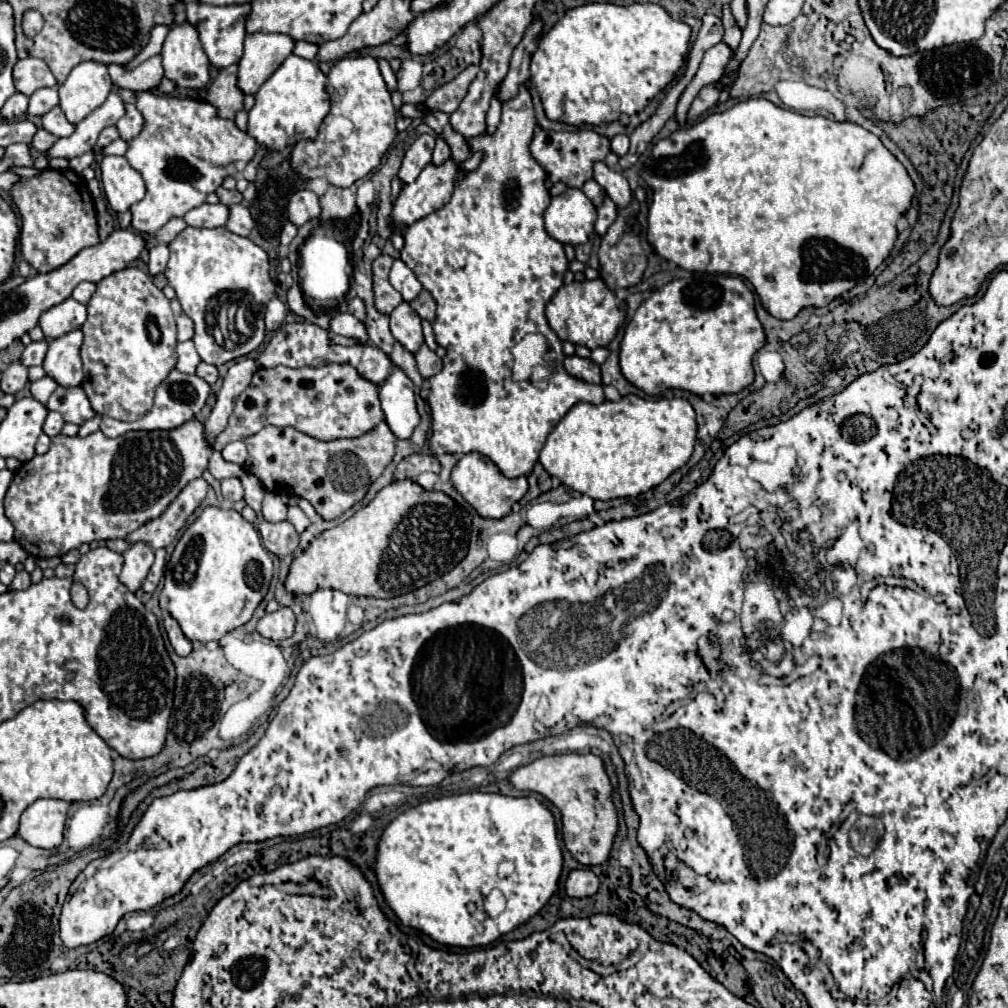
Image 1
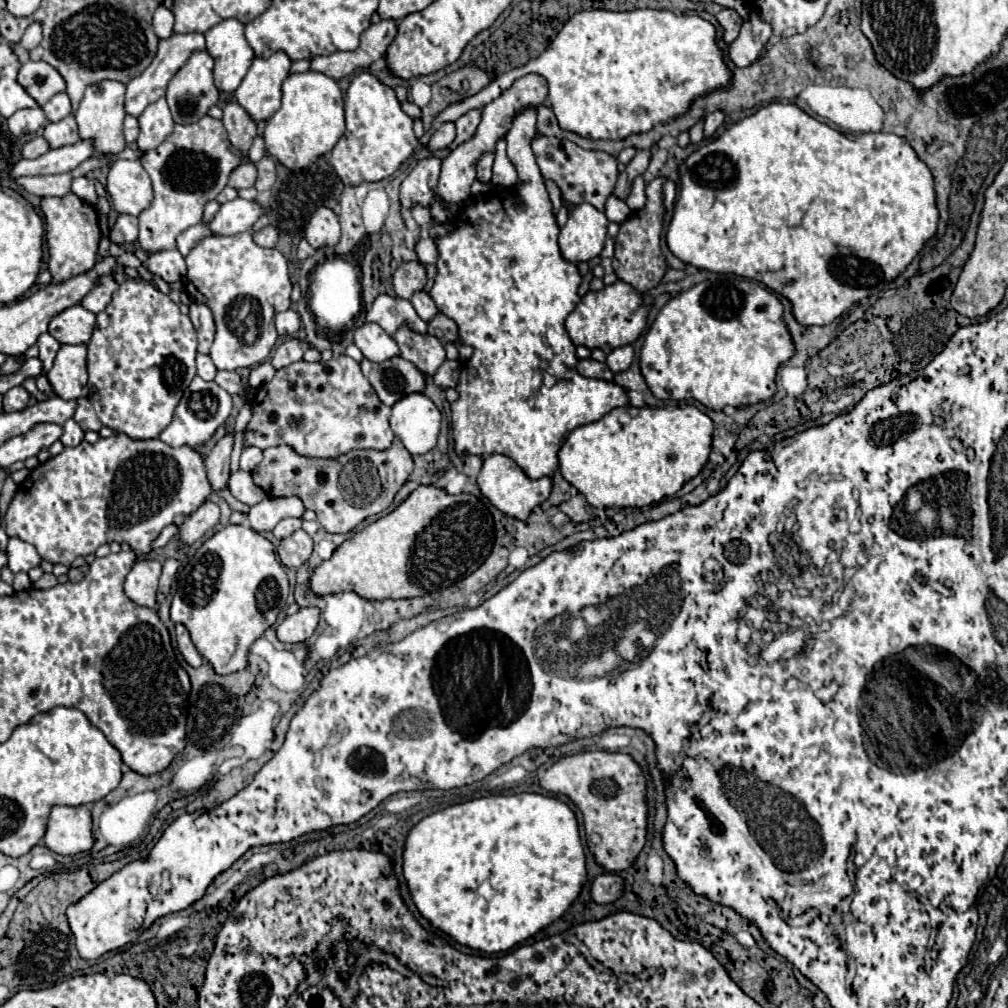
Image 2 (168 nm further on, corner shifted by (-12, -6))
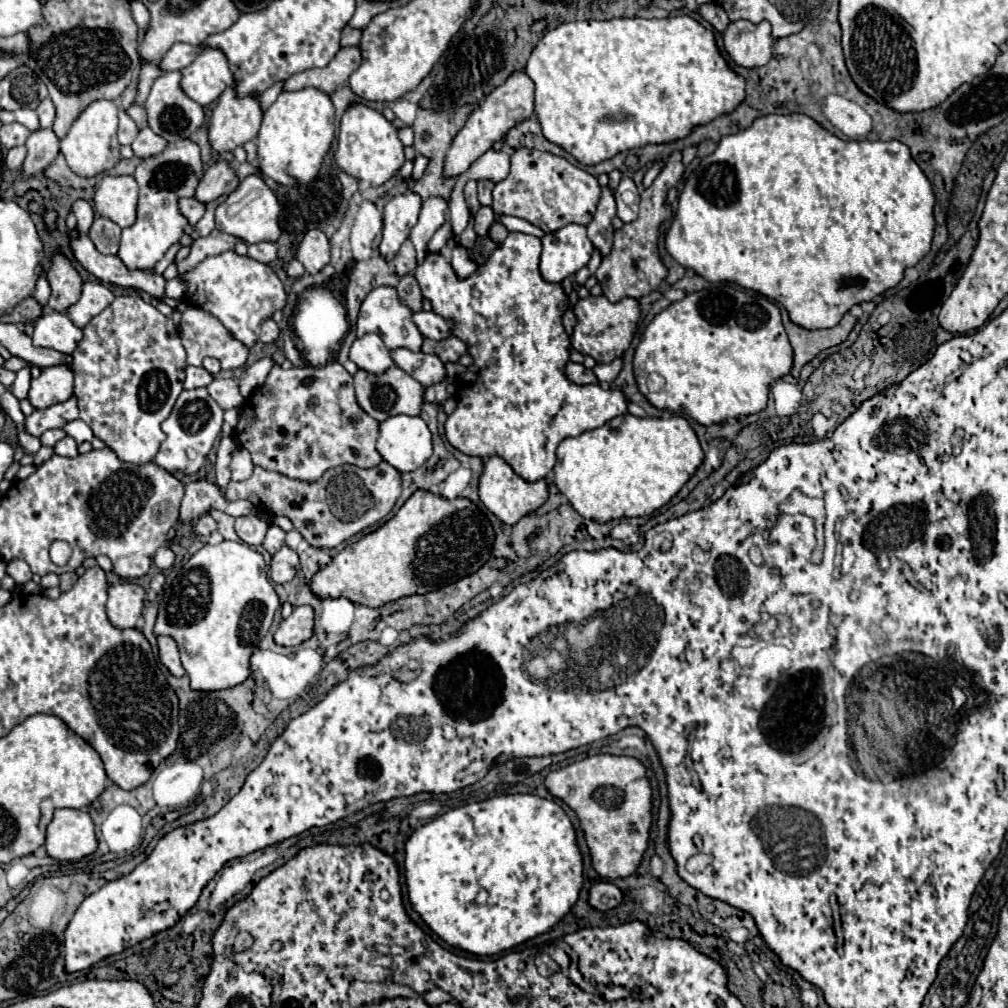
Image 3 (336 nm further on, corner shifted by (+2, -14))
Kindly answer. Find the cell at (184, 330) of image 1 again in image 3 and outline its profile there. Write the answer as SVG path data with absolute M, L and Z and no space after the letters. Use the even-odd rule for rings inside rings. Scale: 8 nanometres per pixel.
M187 308L183 312L181 342L183 342L183 348L187 352L187 364L191 364L191 366L201 366L203 358L213 356L213 358L221 360L223 370L235 370L239 366L243 366L247 356L249 356L249 348L245 344L241 344L237 338L233 338L231 332L213 314L205 312L201 308Z

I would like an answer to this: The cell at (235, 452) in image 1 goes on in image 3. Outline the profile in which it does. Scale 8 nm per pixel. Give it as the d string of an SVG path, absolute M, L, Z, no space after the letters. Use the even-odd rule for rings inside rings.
M239 448L231 460L231 480L233 482L241 482L247 480L253 474L253 462L251 462L251 454L245 448Z

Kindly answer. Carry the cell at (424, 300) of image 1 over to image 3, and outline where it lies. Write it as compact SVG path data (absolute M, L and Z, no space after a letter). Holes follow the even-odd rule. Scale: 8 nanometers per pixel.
M449 336L449 338L445 338L445 340L435 344L435 354L443 362L457 362L461 356L467 354L467 346L457 336Z

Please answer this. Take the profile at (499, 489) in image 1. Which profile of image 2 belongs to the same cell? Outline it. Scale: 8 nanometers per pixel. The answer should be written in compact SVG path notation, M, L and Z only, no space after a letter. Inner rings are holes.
M491 454L483 460L483 468L477 476L477 486L479 486L481 494L485 498L489 498L489 502L497 510L501 510L505 516L511 516L517 520L527 520L531 510L535 506L539 506L541 502L545 502L551 492L551 480L547 476L531 480L523 474L523 470L511 458L503 456L503 454Z

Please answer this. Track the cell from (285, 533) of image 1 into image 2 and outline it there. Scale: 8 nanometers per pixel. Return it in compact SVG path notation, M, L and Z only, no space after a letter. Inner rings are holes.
M297 530L297 532L293 532L291 536L283 538L281 544L279 544L279 548L277 548L279 560L281 560L287 568L291 568L291 570L301 568L301 566L309 560L311 552L313 552L313 540L311 540L309 534L303 532L303 530Z

